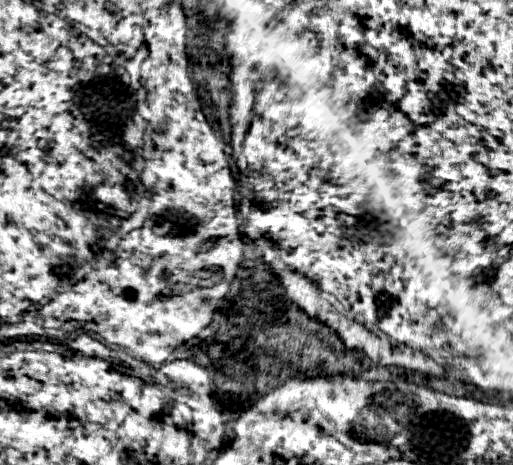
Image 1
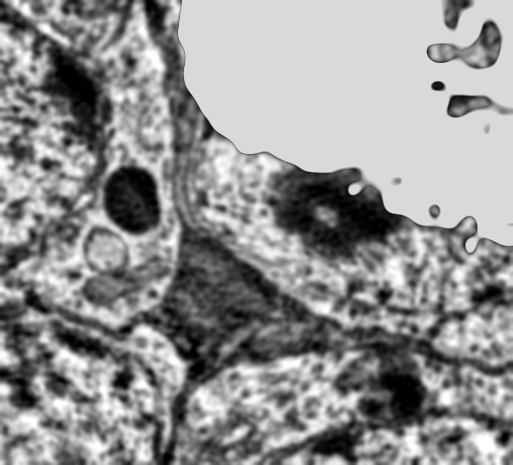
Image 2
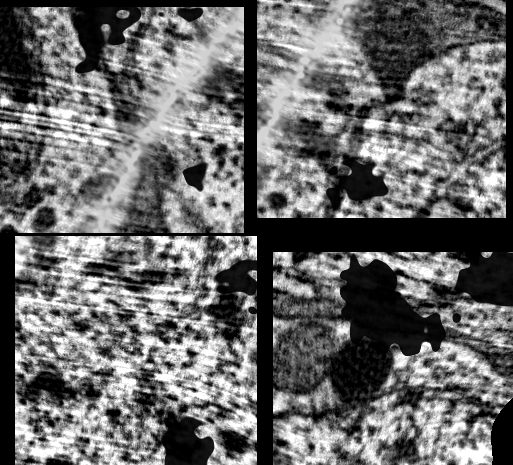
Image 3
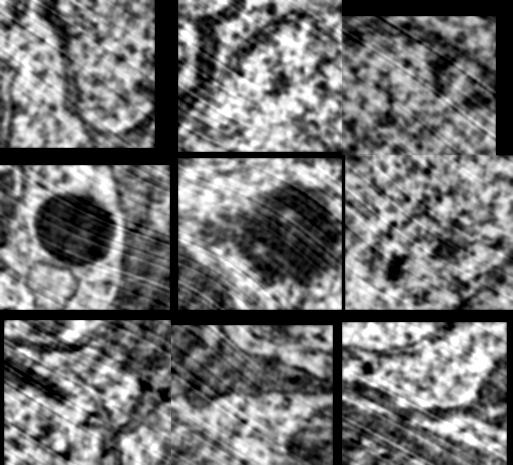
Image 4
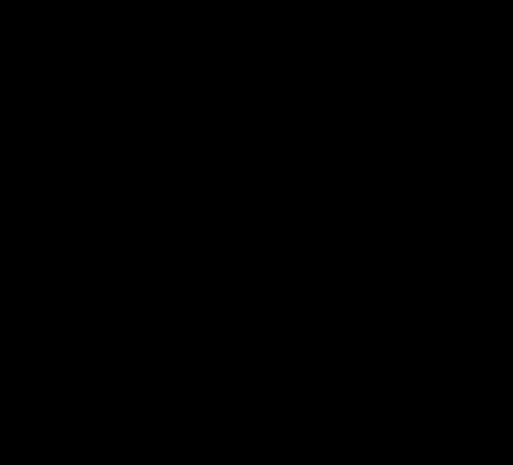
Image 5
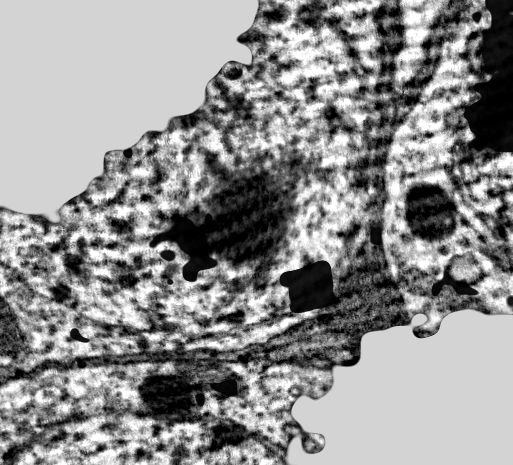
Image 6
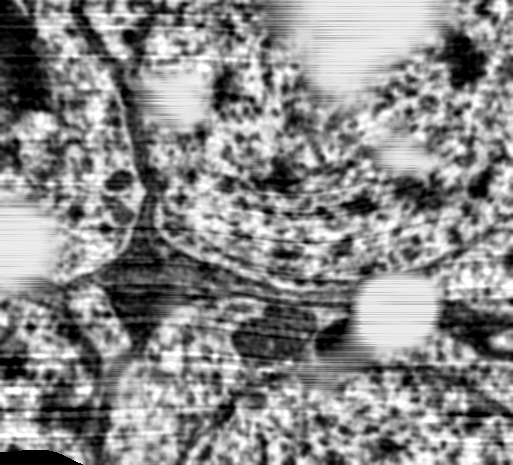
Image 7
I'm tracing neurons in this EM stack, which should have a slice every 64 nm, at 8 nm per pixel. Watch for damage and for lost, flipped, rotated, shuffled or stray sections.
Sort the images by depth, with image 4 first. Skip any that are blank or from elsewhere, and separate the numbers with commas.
4, 2, 6, 1, 3, 7

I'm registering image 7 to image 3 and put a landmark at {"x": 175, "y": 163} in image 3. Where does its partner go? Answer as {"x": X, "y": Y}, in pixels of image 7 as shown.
{"x": 170, "y": 180}

